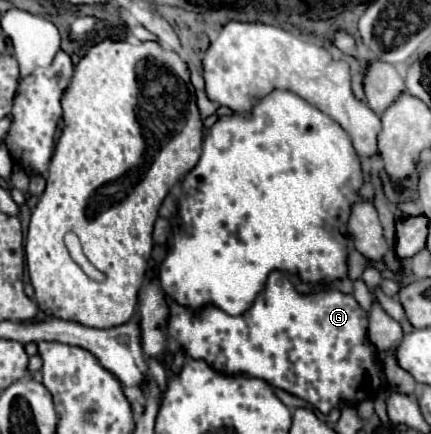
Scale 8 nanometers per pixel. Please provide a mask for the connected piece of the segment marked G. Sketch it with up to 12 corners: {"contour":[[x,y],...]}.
{"contour":[[268,276],[244,314],[168,298],[168,332],[324,416],[380,386],[350,294]]}

